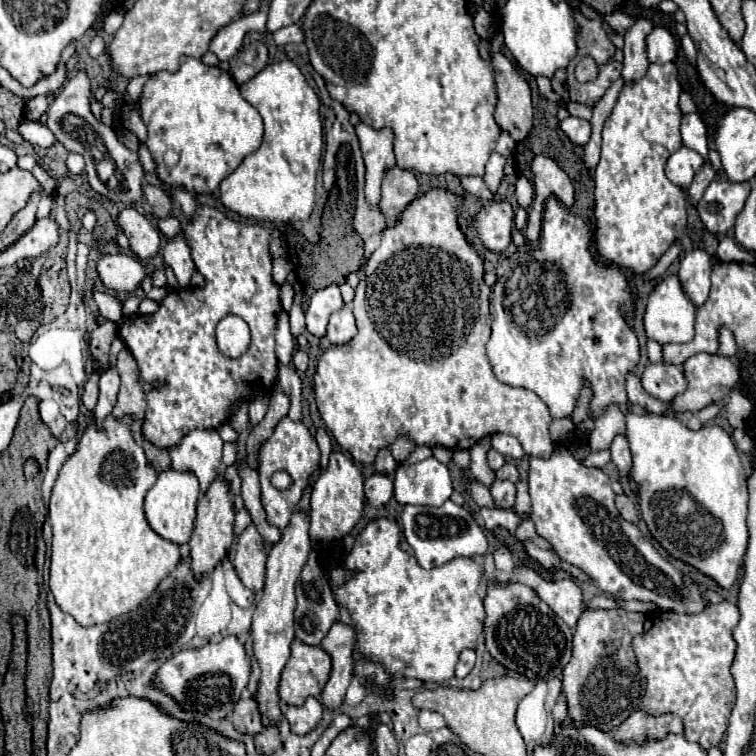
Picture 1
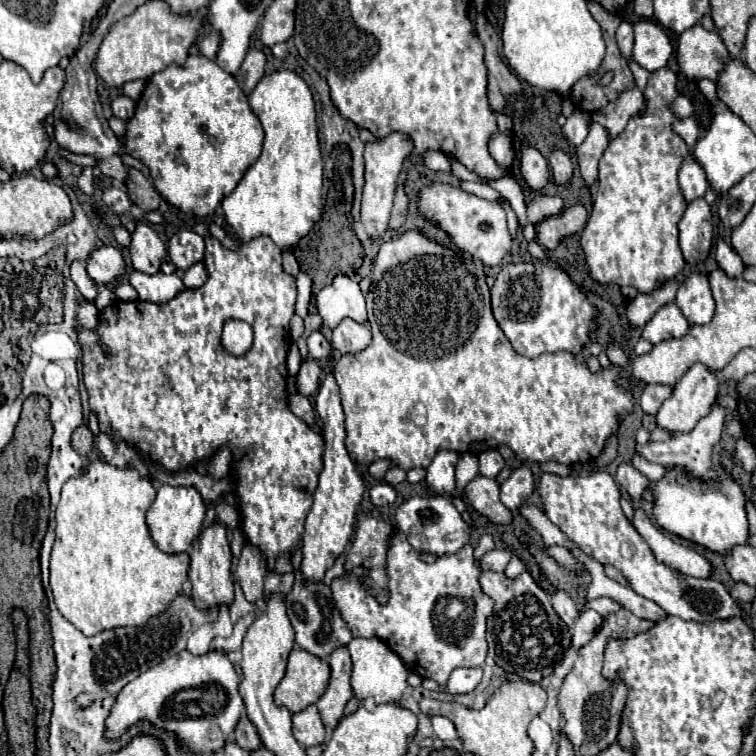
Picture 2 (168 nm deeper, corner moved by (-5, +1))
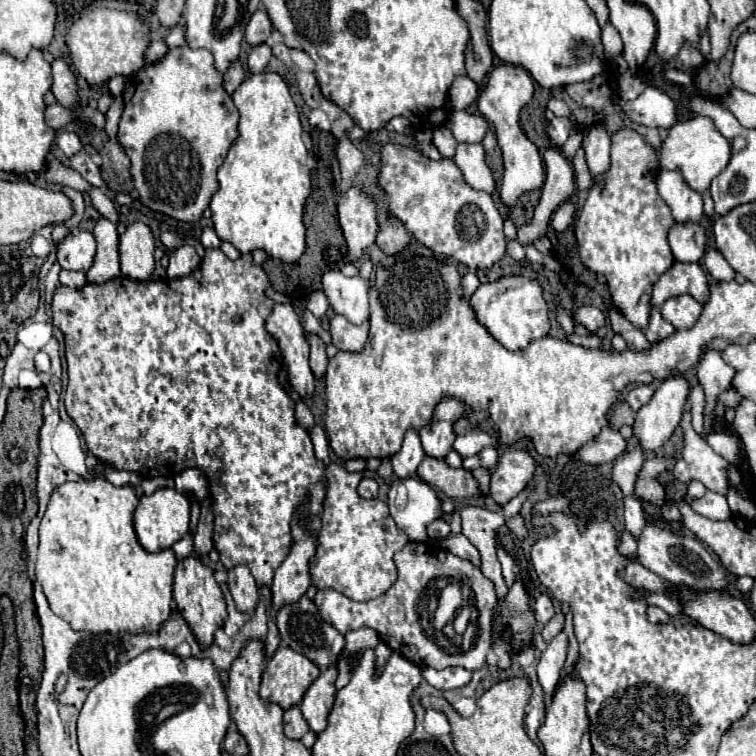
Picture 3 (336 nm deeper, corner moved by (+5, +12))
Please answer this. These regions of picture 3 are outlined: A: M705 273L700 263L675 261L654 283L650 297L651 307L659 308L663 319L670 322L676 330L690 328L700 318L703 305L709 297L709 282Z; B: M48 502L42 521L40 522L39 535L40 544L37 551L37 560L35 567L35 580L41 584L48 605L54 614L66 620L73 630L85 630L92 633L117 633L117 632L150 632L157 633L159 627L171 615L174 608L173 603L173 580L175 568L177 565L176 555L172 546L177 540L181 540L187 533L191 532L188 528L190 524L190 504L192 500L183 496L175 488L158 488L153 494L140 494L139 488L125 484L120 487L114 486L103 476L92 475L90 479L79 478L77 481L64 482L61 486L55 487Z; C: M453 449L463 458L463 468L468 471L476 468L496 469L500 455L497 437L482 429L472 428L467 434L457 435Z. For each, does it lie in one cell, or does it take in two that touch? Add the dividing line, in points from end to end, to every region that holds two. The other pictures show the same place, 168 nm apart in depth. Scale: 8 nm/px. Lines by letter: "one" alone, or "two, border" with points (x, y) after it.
A: two, border (703, 304), (689, 293), (682, 293), (671, 296), (660, 308)
B: two, border (140, 494), (132, 514), (133, 530), (139, 543), (151, 552), (171, 547)
C: two, border (498, 448), (486, 446), (476, 454), (463, 458)

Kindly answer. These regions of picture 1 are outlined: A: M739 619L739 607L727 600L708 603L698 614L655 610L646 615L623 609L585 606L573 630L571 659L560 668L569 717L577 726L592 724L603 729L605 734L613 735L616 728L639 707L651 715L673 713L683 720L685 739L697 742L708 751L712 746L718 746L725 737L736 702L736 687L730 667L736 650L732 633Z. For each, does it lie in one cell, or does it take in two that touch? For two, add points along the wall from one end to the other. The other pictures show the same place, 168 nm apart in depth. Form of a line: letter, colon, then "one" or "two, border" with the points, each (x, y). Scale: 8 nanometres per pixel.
A: two, border (646, 615), (643, 629), (632, 640), (638, 672), (645, 680), (642, 706)

